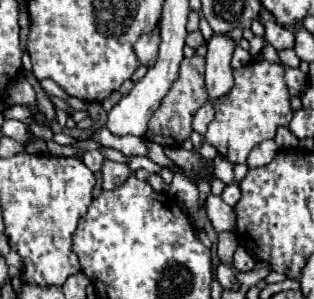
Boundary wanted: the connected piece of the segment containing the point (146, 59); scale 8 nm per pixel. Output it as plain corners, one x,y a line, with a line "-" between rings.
158,28
152,34
140,36
138,42
134,44
134,52
140,60
140,64
144,66
152,66
158,58
158,44
160,44
160,36
158,36

